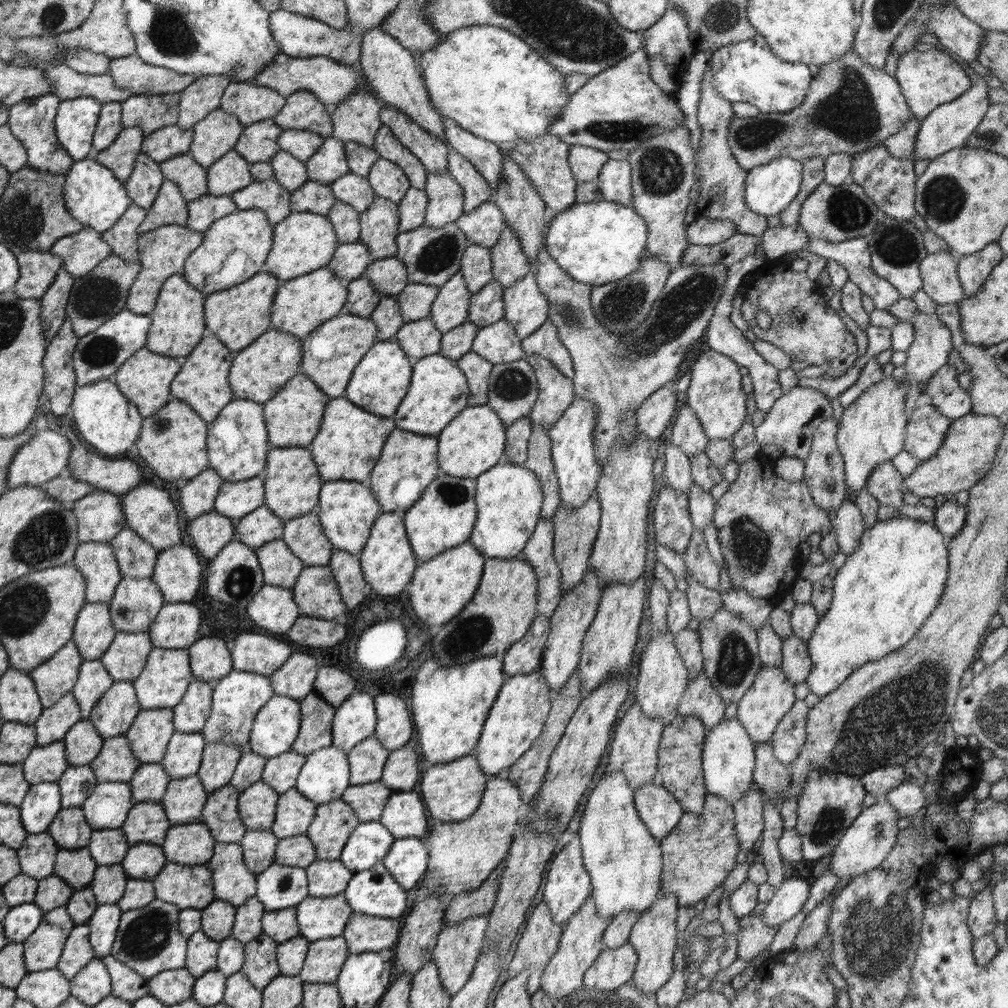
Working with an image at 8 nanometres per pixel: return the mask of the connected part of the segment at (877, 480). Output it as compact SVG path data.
M886 461L876 465L872 472L869 472L865 489L880 505L890 505L899 511L904 503L903 487L903 476L894 468L891 461Z

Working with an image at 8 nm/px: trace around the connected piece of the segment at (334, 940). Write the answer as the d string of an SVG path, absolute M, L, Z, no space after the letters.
M343 935L311 942L299 972L300 980L304 983L334 983L348 955Z

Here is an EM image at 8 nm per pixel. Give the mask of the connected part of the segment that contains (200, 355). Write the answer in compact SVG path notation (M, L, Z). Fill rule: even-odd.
M217 336L202 338L198 346L187 356L178 374L170 385L172 398L177 398L190 405L204 422L213 421L220 411L232 401L233 394L229 385L229 370L236 352L226 349Z

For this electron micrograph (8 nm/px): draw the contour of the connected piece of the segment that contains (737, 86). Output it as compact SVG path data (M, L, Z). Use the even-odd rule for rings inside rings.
M761 34L715 50L711 72L720 97L730 103L754 105L760 113L790 113L804 102L813 78L807 64L788 62L776 56Z

